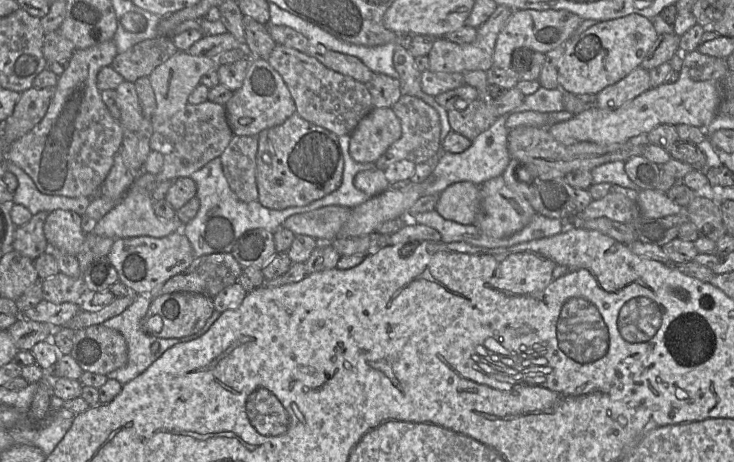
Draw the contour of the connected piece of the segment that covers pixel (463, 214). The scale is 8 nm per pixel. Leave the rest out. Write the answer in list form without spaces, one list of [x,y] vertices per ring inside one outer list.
[[[462,181],[448,186],[440,193],[435,210],[446,220],[471,225],[477,222],[481,205],[480,187]]]

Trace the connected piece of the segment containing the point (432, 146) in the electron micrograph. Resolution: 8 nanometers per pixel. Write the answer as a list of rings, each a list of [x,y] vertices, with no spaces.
[[[402,94],[391,109],[400,121],[401,137],[375,161],[376,167],[385,171],[391,164],[401,160],[414,164],[430,161],[441,149],[441,125],[436,110],[422,99],[406,94]]]

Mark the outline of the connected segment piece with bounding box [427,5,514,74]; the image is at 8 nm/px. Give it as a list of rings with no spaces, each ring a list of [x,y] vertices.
[[[498,5],[491,16],[477,28],[476,39],[469,44],[452,43],[445,38],[434,40],[433,46],[427,55],[431,72],[461,73],[474,70],[487,71],[493,66],[493,53],[499,32],[513,14],[513,10],[505,5]]]

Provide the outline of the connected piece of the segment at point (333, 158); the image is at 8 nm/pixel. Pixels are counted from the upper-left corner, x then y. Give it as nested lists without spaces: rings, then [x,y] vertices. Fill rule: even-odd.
[[[296,112],[284,123],[257,135],[256,183],[264,207],[283,210],[305,206],[337,190],[343,179],[344,158],[339,136],[317,126]]]

